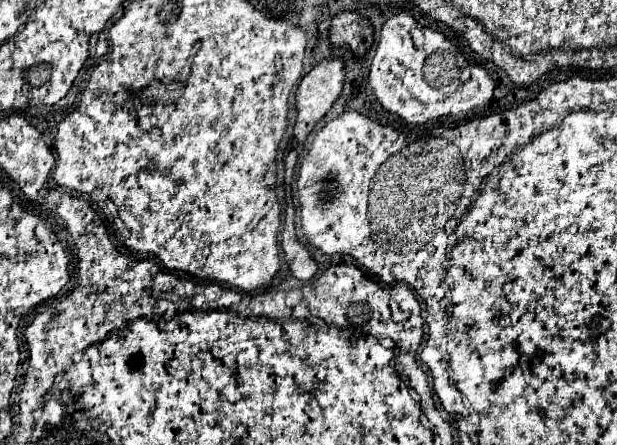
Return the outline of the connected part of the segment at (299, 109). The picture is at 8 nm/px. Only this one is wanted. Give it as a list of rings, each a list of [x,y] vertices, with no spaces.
[[[340,59],[318,63],[306,73],[296,89],[296,123],[292,141],[304,143],[306,135],[326,115],[344,85],[344,65]]]

